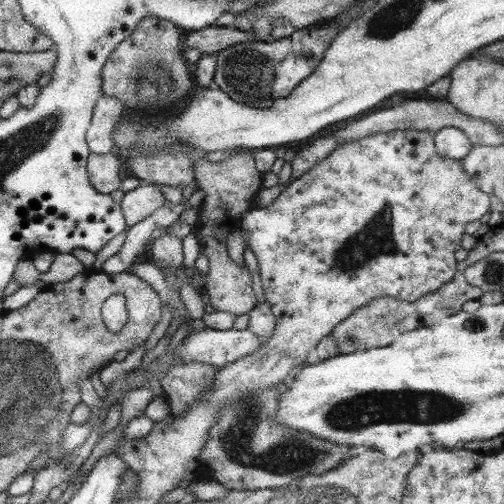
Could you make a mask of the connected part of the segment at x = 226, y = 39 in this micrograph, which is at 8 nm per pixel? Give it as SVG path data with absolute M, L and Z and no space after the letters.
M216 25L200 31L188 31L186 34L188 34L188 36L184 38L185 49L199 50L202 55L216 55L222 50L225 50L228 47L236 45L240 42L257 40L254 33L250 34L248 32L241 32L239 29L234 27L219 27Z

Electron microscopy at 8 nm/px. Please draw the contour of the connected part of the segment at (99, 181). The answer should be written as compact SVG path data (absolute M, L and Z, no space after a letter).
M90 154L87 162L87 172L97 191L110 195L123 185L120 180L120 162L118 156L109 154Z

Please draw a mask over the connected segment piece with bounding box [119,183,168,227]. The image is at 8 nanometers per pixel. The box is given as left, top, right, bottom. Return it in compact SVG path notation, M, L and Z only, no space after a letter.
M141 184L138 188L125 193L125 197L119 205L126 216L128 226L135 225L139 220L153 213L160 205L163 205L164 195L156 185Z

